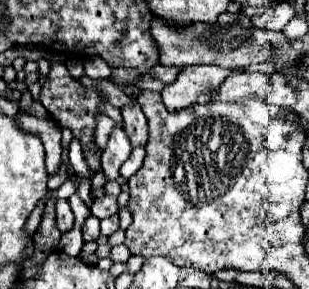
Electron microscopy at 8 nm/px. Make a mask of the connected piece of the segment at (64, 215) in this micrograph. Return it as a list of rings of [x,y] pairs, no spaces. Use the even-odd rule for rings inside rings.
[[[57,199],[55,209],[57,209],[57,227],[59,227],[59,231],[61,233],[69,231],[73,227],[73,211],[71,211],[67,199]]]

